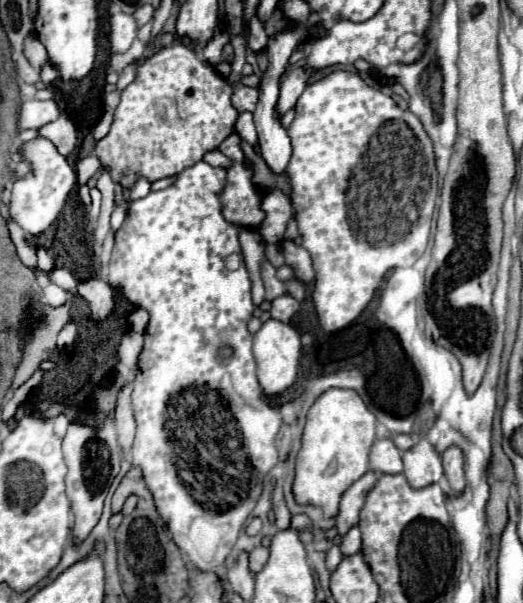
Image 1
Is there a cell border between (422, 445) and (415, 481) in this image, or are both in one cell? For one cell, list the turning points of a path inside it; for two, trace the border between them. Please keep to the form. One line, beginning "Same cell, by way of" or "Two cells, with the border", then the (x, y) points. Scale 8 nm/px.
Same cell, by way of (421, 463)

